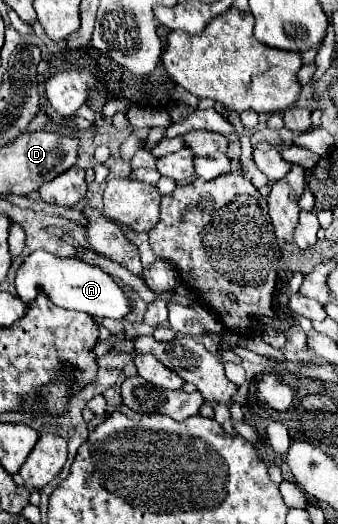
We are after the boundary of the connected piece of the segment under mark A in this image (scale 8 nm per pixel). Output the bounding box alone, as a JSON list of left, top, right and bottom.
[16,249,132,319]

